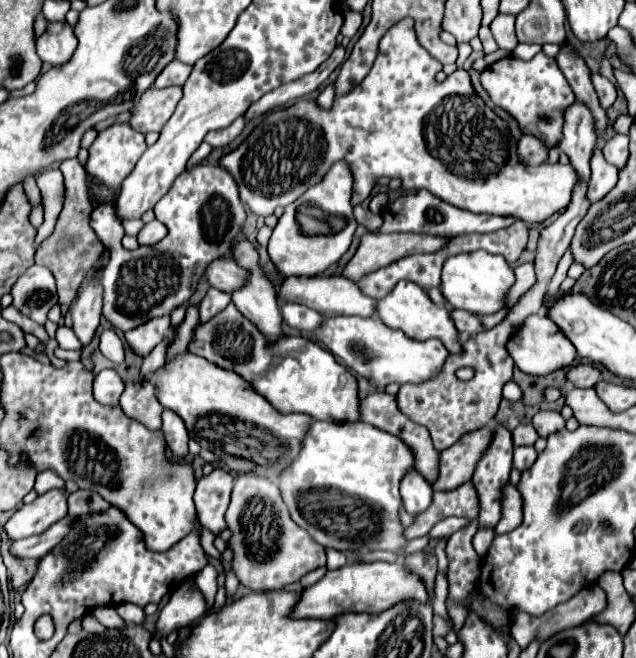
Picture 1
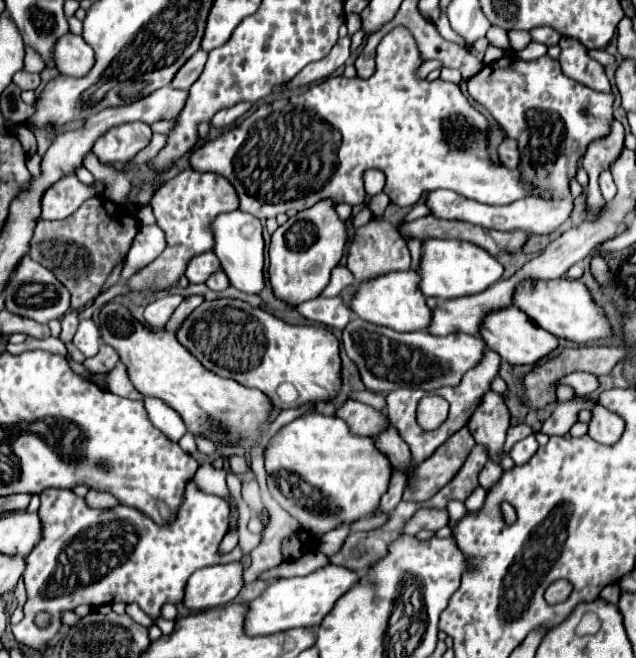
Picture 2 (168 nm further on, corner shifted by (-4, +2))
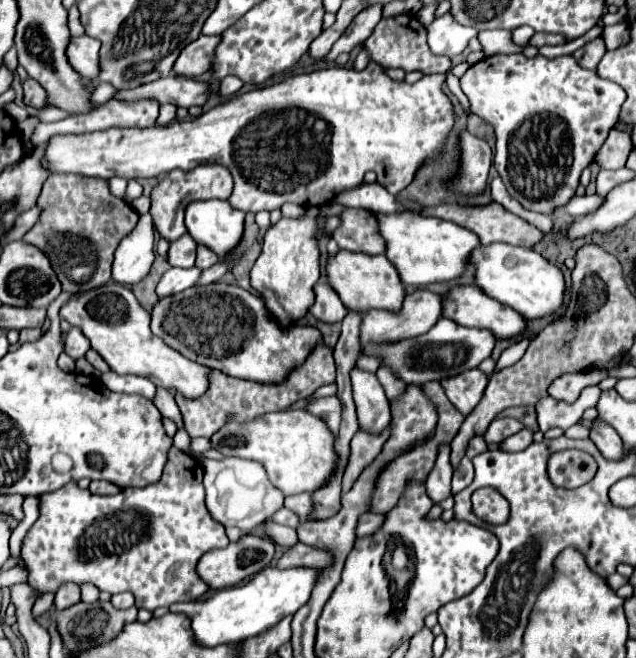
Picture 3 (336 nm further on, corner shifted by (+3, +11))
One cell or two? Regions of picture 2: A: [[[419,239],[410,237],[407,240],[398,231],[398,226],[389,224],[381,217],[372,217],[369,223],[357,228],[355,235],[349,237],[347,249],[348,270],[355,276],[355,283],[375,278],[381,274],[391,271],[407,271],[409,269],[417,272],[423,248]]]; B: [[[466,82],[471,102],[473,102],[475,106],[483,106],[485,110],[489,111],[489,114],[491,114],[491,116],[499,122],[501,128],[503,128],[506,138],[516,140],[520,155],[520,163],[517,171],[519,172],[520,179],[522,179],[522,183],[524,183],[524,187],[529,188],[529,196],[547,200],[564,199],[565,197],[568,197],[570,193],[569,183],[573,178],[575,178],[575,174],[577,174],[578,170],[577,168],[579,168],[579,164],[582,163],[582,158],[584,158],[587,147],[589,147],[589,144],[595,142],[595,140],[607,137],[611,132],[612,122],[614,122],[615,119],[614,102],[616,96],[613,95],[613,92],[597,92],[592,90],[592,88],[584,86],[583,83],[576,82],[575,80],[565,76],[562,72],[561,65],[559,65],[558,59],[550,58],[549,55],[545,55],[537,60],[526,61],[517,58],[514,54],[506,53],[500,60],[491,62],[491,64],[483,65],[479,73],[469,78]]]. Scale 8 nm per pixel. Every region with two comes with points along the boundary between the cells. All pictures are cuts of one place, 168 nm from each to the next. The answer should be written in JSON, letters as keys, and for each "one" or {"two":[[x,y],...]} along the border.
{"A":{"two":[[406,240],[409,254],[410,268]]},"B":"one"}

